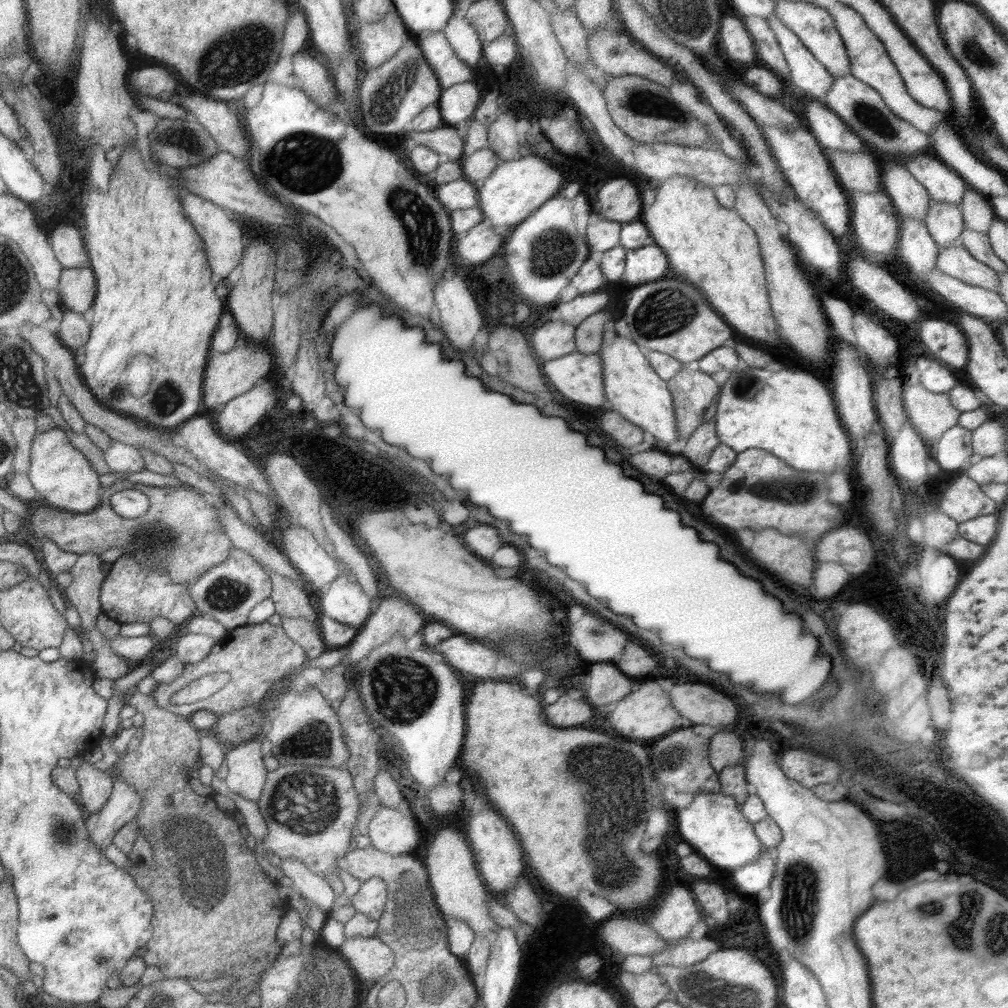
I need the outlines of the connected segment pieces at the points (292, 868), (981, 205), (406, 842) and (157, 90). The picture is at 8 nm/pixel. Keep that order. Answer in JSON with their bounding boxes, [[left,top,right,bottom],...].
[[281,860,335,916],[959,186,995,234],[369,808,419,856],[125,66,179,102]]

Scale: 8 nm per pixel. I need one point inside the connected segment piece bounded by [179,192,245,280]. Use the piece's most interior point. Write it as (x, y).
(223, 248)

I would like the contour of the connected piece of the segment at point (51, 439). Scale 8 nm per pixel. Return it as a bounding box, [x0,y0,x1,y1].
[27,428,103,514]

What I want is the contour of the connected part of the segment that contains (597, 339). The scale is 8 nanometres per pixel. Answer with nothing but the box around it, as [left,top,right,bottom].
[575,312,613,356]

